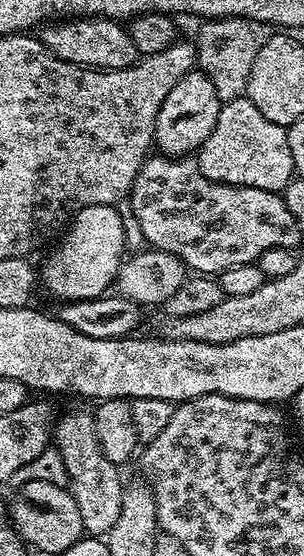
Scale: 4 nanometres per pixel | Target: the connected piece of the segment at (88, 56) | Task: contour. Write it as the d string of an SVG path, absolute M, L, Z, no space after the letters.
M66 17L61 21L47 22L41 31L41 41L52 54L59 55L64 61L81 67L99 67L102 71L111 71L131 67L140 58L129 30L116 19Z

